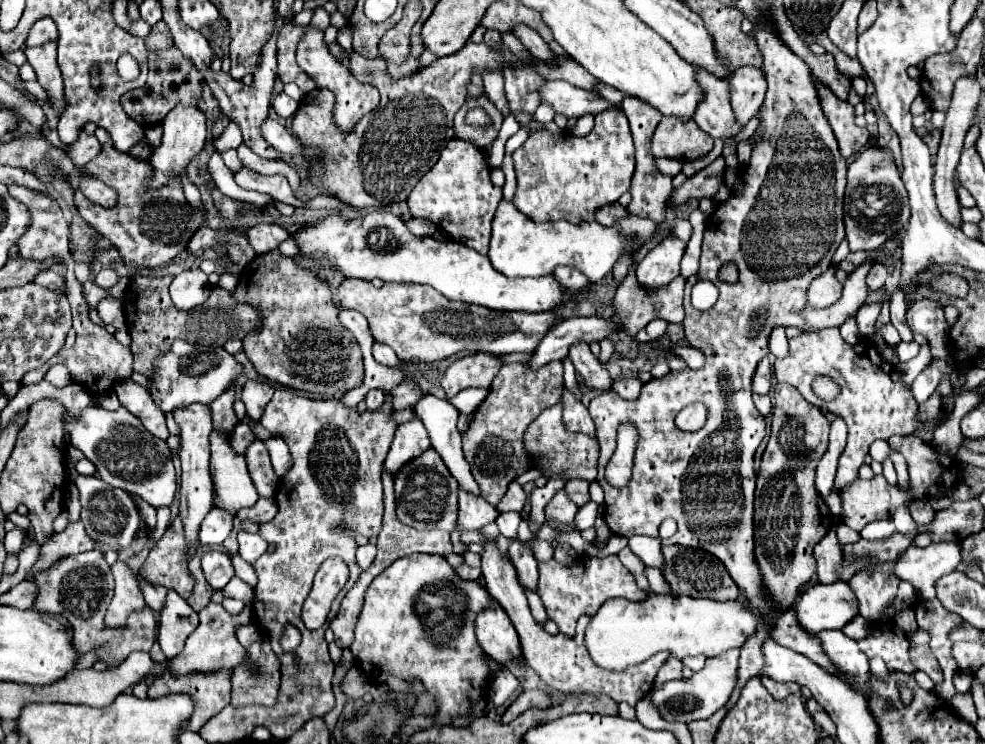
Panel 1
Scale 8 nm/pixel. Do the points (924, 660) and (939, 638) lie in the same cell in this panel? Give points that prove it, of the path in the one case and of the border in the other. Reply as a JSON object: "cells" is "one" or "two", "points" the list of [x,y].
{"cells":"two","points":[[929,645],[932,649],[932,652],[934,653],[934,656],[936,657],[936,660],[938,660],[940,668],[943,672],[942,684],[936,685]]}

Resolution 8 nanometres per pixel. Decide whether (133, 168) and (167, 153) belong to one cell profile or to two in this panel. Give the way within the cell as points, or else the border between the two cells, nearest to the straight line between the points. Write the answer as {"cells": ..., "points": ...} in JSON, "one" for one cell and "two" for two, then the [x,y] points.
{"cells":"two","points":[[148,160],[154,171],[149,185],[152,188],[160,188],[160,186],[165,186],[171,177],[177,176],[182,181],[183,191],[189,204]]}

